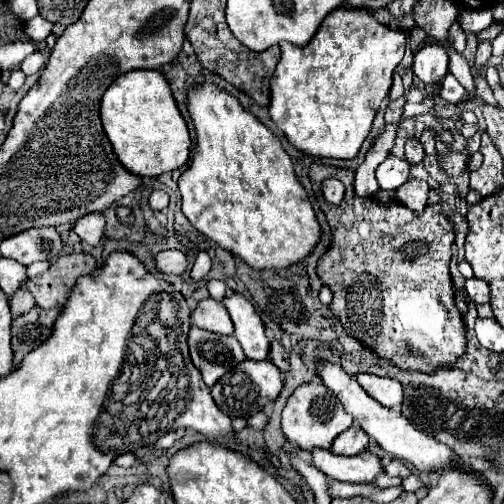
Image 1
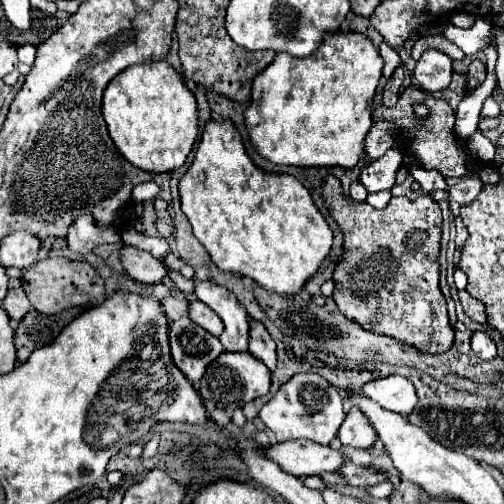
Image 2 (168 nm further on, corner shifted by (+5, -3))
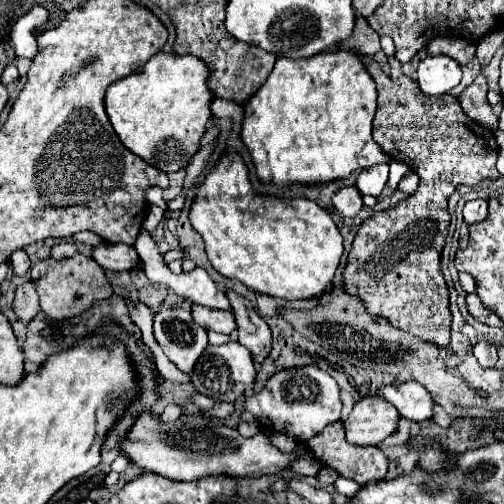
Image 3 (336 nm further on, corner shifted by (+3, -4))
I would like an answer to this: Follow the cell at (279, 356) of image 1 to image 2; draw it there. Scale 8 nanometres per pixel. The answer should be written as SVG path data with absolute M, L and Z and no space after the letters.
M249 319L249 353L261 359L269 371L275 369L275 363L277 363L275 341L271 339L265 325L257 319Z

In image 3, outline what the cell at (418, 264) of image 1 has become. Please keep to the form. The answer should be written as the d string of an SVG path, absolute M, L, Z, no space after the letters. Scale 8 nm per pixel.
M363 56L363 62L377 84L377 112L373 118L373 138L377 144L395 160L405 162L413 172L419 174L419 190L409 196L407 200L399 202L389 210L375 212L369 216L355 234L353 248L347 256L347 266L343 270L343 284L345 290L359 298L369 314L381 316L389 320L399 330L405 330L425 342L437 344L441 348L449 346L449 328L451 328L451 312L449 312L449 292L443 280L439 262L441 250L447 236L449 212L447 212L447 198L455 192L459 184L479 184L485 178L497 180L499 172L495 168L497 160L497 144L495 136L489 128L481 128L469 120L457 98L451 94L443 94L439 98L425 96L417 82L409 76L399 76L397 80L385 76L373 56Z

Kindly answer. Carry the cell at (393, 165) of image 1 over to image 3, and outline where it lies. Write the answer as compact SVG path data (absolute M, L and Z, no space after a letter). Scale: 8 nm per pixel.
M377 164L377 166L365 168L359 174L355 186L357 186L357 190L361 190L361 194L379 196L387 184L387 178L389 178L389 164Z

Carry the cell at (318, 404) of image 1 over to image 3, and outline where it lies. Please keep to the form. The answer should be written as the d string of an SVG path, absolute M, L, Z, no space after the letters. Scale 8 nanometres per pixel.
M317 366L289 368L273 374L261 392L249 394L245 398L245 410L251 412L261 424L285 432L297 442L309 442L325 426L341 420L341 398L337 382Z

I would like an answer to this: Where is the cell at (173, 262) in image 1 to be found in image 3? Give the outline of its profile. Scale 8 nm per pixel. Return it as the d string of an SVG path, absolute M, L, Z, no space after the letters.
M101 244L99 248L93 250L93 258L101 268L113 272L139 268L137 250L135 246L129 244Z

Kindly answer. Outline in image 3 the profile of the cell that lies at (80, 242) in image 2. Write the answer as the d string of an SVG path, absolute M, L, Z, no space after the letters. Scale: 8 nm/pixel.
M61 242L59 246L53 246L51 256L61 260L61 258L71 258L71 256L75 256L77 252L79 252L79 248L77 248L75 242Z

